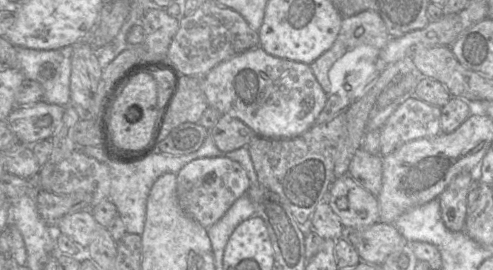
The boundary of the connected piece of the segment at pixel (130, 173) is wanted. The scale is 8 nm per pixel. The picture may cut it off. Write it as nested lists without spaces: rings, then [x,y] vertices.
[[[211,134],[207,136],[202,146],[195,152],[185,155],[174,155],[157,152],[142,160],[128,164],[109,160],[109,158],[104,154],[100,146],[85,146],[81,149],[76,149],[75,151],[82,151],[86,155],[93,157],[98,161],[106,163],[108,165],[111,174],[109,199],[117,207],[118,214],[121,216],[126,226],[127,233],[134,233],[139,235],[143,233],[146,220],[147,199],[155,181],[164,173],[177,174],[187,163],[195,159],[203,157],[226,157],[232,159],[234,161],[239,162],[243,166],[250,179],[251,185],[261,185],[258,182],[257,174],[254,169],[253,162],[248,150],[248,145],[243,146],[234,151],[224,152],[215,145]]]

